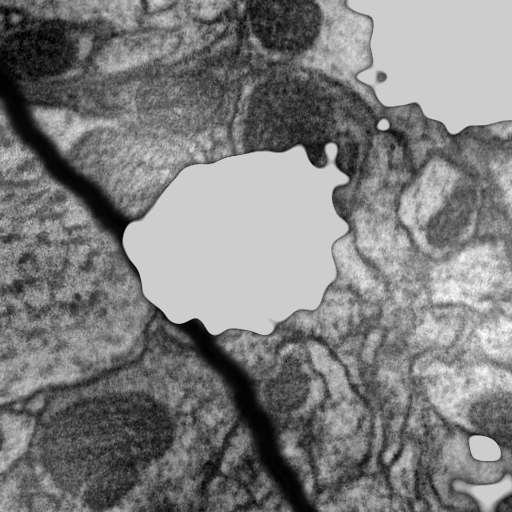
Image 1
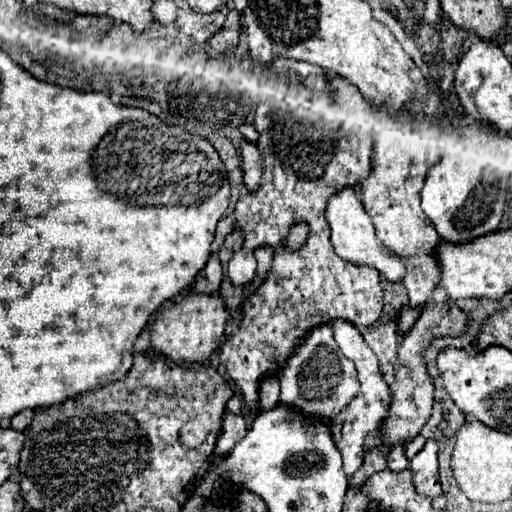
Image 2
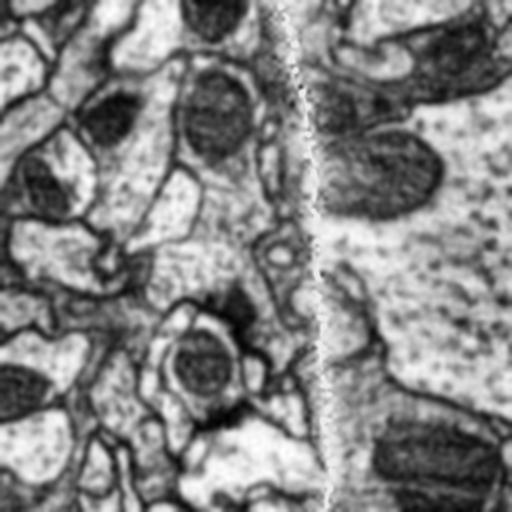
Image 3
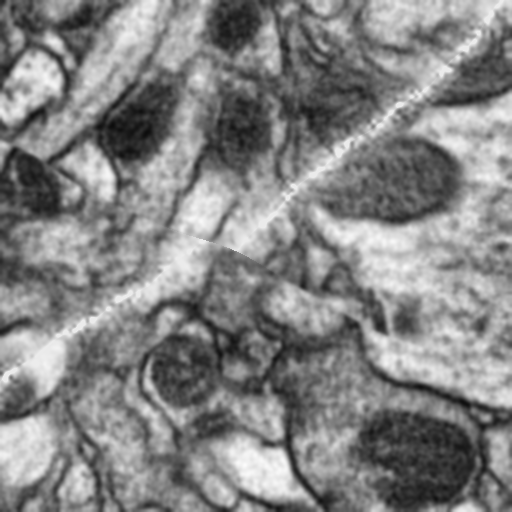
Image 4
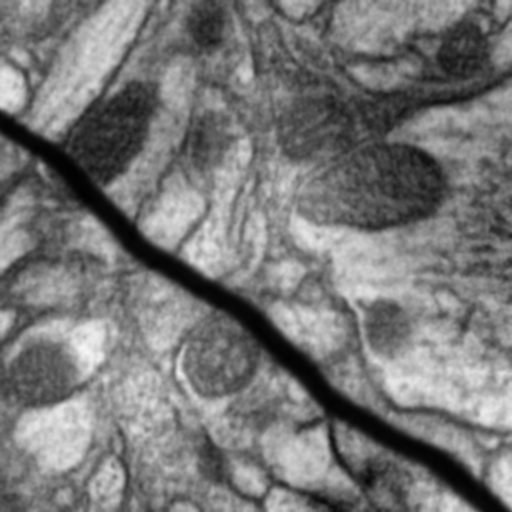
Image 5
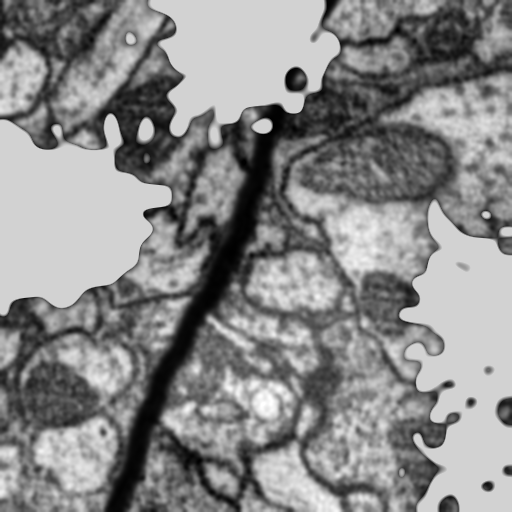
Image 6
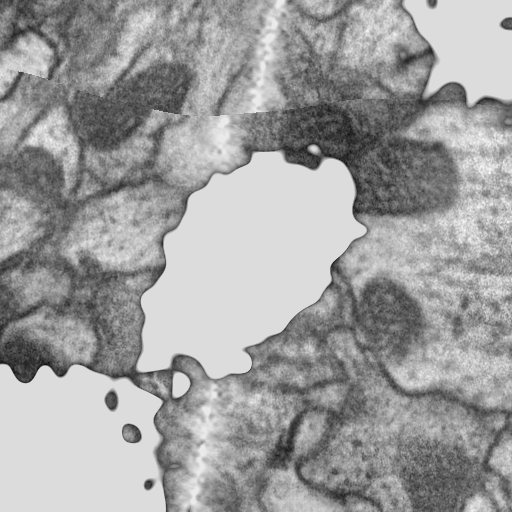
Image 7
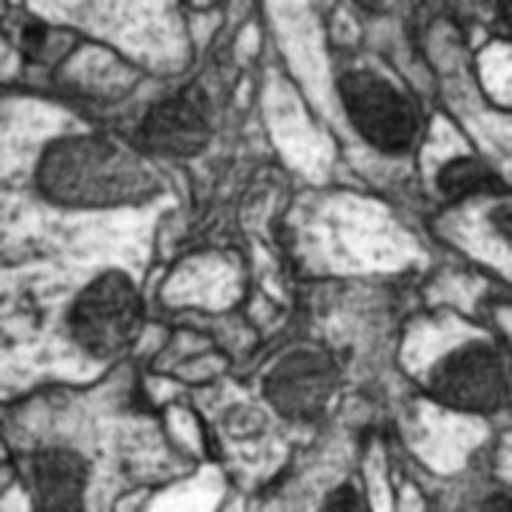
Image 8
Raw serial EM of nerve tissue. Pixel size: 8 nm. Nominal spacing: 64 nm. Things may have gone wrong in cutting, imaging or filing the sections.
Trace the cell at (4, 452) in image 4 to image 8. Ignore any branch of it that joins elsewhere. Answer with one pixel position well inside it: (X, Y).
(443, 439)

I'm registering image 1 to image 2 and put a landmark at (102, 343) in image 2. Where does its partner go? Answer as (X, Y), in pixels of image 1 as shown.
(119, 324)

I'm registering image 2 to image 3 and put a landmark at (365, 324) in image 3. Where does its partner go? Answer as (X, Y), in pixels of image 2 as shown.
(155, 316)

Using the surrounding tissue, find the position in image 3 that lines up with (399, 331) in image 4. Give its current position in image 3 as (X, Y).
(389, 328)

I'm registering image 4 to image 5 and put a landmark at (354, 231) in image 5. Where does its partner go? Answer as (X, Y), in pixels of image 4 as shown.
(379, 224)

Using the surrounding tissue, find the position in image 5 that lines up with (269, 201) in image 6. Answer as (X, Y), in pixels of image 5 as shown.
(281, 235)

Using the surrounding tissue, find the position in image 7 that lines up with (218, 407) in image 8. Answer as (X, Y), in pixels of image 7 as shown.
(277, 414)

